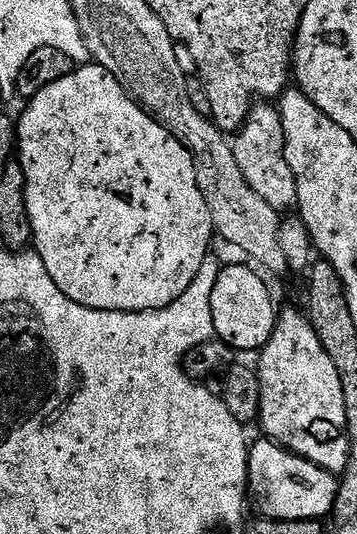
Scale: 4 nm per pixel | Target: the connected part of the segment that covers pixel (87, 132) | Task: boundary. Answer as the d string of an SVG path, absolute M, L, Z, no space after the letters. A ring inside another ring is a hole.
M97 64L79 65L64 80L56 80L56 84L48 84L36 96L25 103L26 111L22 119L17 119L16 154L24 168L26 177L26 203L28 204L28 220L32 220L33 249L44 260L44 268L48 268L48 276L56 280L56 288L68 296L68 300L76 300L76 304L84 304L93 310L123 310L129 314L145 310L168 308L176 300L188 292L192 280L200 272L204 260L211 253L216 231L212 224L212 212L208 212L208 204L204 200L204 192L200 192L200 184L196 180L194 158L188 148L176 136L164 129L157 118L146 113L130 93L112 76Z

